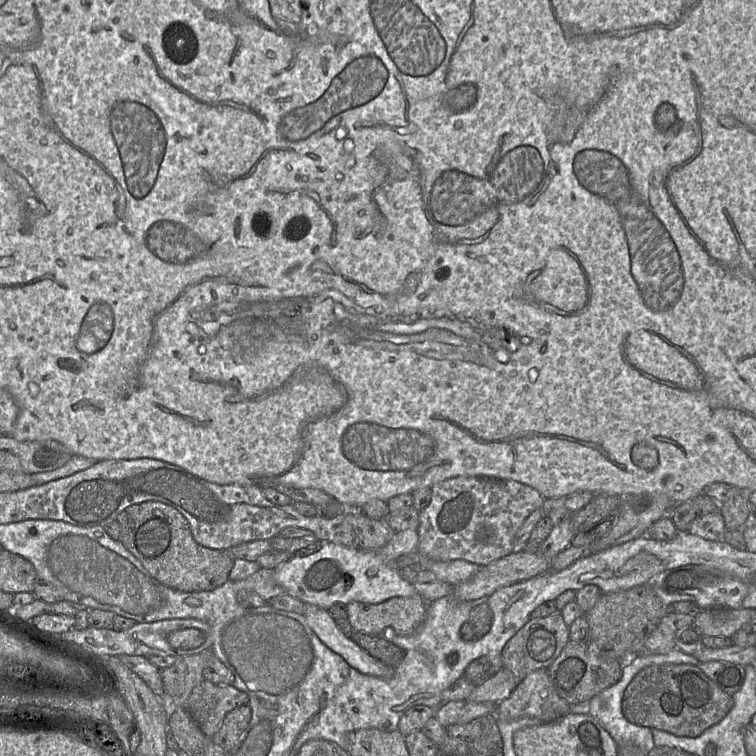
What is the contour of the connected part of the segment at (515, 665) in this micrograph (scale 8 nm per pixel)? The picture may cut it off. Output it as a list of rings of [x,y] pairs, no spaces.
[[[560,612],[543,618],[531,618],[503,647],[503,667],[514,675],[517,685],[531,672],[547,669],[569,642],[569,627]]]

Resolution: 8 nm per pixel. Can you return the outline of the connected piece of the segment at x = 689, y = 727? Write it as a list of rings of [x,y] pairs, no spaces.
[[[661,664],[642,669],[627,686],[622,711],[628,721],[676,736],[698,737],[720,722],[733,707],[729,695],[694,665]]]

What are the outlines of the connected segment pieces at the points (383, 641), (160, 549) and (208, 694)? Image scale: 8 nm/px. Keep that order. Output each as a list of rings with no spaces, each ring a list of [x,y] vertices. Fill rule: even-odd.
[[[353,632],[350,639],[385,665],[395,668],[403,658],[404,651],[381,635]]]
[[[146,501],[124,509],[116,518],[120,525],[119,541],[157,581],[181,592],[211,591],[229,580],[234,565],[225,550],[200,546],[193,538],[186,518],[175,508],[156,501]]]
[[[203,680],[193,688],[186,709],[208,738],[220,729],[227,713],[248,705],[249,696],[232,685],[214,684]]]

